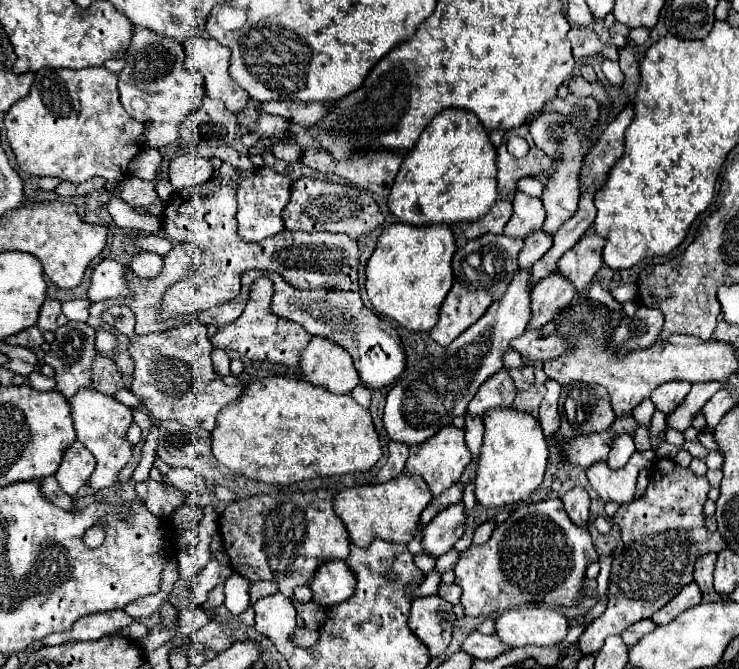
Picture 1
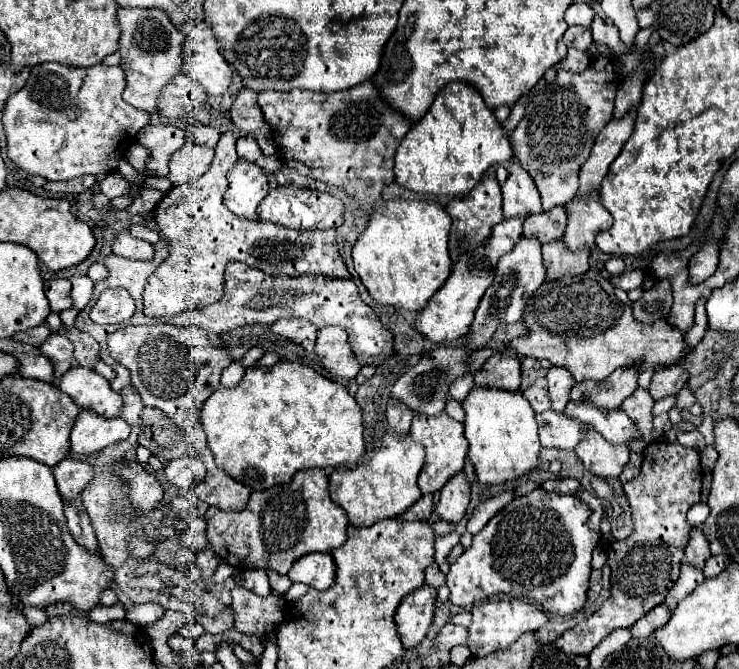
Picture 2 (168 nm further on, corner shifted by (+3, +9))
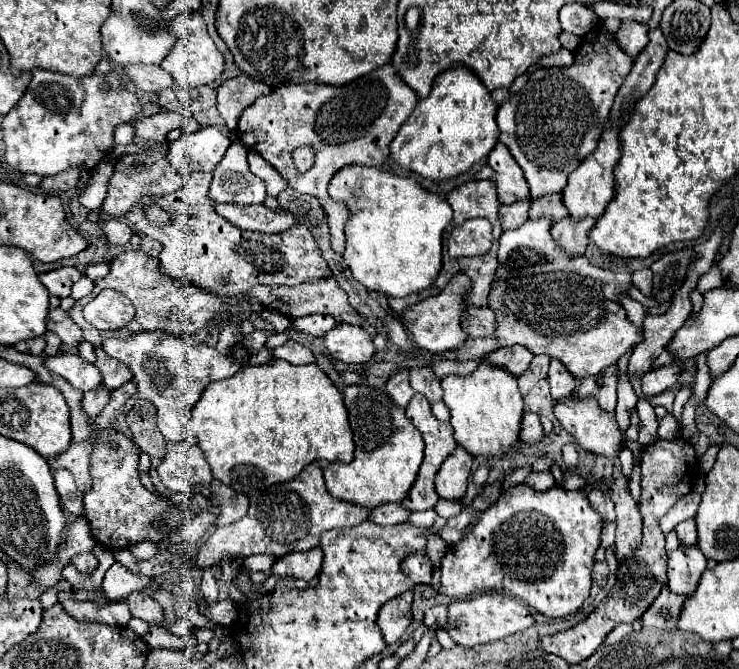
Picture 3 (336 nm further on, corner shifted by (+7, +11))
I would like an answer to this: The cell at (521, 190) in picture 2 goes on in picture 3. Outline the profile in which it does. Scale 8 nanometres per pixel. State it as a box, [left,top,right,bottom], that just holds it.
[487,143,531,205]

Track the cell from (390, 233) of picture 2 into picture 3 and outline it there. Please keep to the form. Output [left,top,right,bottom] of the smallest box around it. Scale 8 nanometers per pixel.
[329,167,451,297]

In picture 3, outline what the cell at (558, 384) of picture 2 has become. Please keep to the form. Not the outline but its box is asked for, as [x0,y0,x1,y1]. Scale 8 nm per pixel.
[547,359,577,401]

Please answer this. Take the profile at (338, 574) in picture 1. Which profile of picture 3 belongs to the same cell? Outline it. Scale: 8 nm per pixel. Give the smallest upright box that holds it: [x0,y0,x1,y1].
[273,547,323,581]

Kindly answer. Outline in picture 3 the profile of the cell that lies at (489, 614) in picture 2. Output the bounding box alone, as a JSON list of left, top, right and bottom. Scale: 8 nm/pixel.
[445,593,535,647]

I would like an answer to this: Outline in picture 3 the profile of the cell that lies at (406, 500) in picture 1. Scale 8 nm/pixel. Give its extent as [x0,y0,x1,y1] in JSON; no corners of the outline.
[323,383,423,511]

